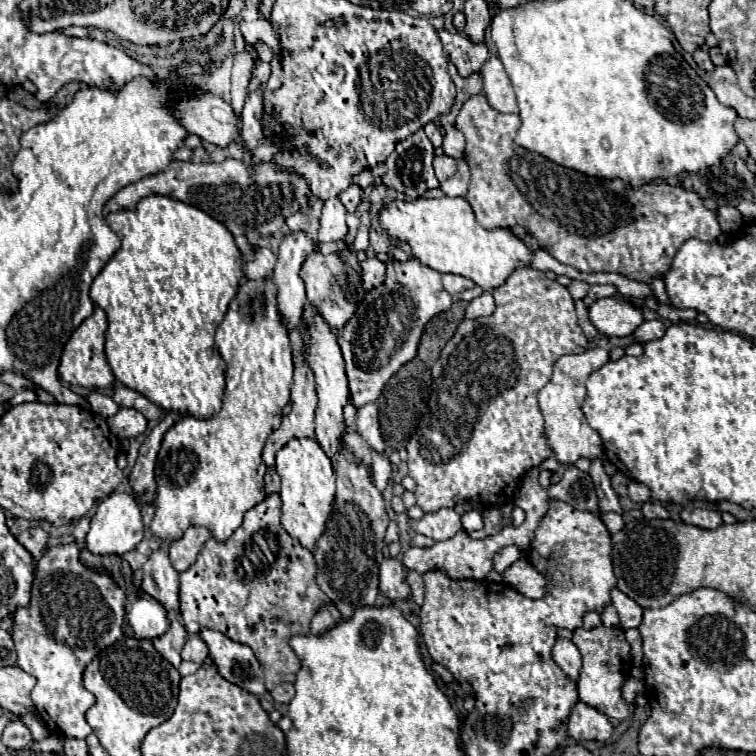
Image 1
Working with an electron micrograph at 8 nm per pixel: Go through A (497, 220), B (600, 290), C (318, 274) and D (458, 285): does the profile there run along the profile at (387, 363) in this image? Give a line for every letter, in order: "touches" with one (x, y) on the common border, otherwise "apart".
A: apart
B: apart
C: touches (355, 310)
D: touches (443, 287)

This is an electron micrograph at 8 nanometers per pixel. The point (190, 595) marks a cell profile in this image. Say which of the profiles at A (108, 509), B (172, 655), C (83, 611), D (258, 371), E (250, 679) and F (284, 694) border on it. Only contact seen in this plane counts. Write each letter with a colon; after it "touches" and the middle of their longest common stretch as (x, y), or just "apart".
A: apart
B: touches (185, 629)
C: apart
D: touches (242, 522)
E: touches (241, 643)
F: touches (280, 683)

